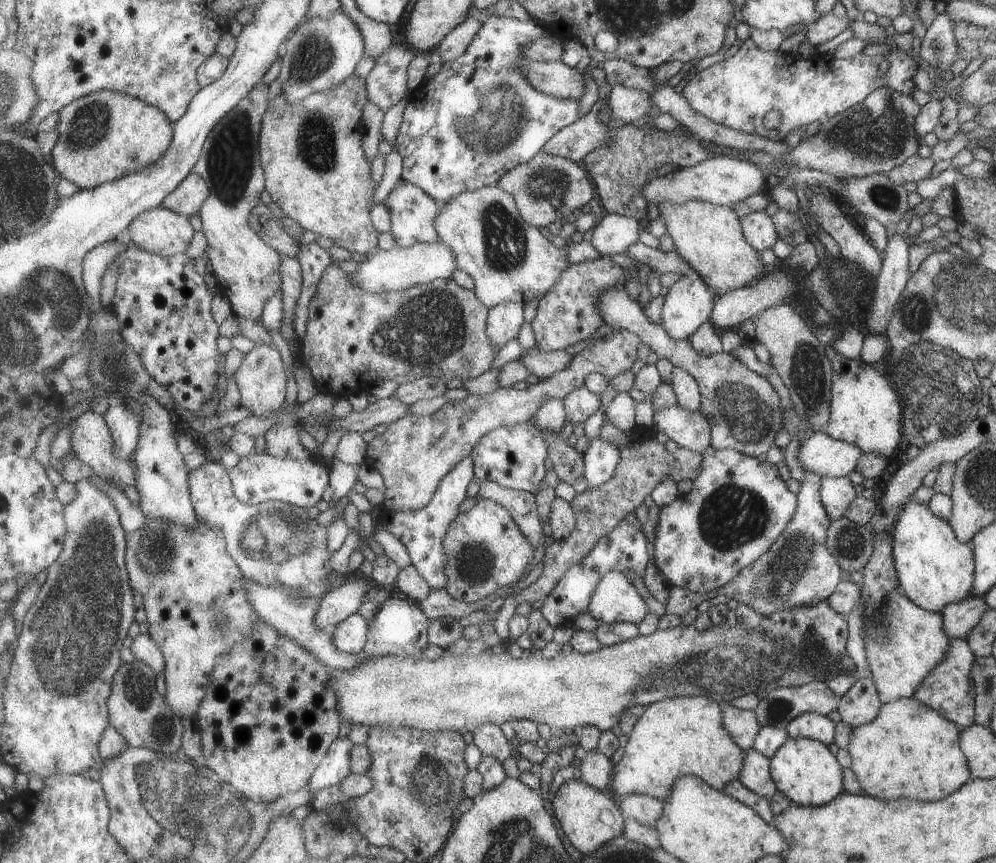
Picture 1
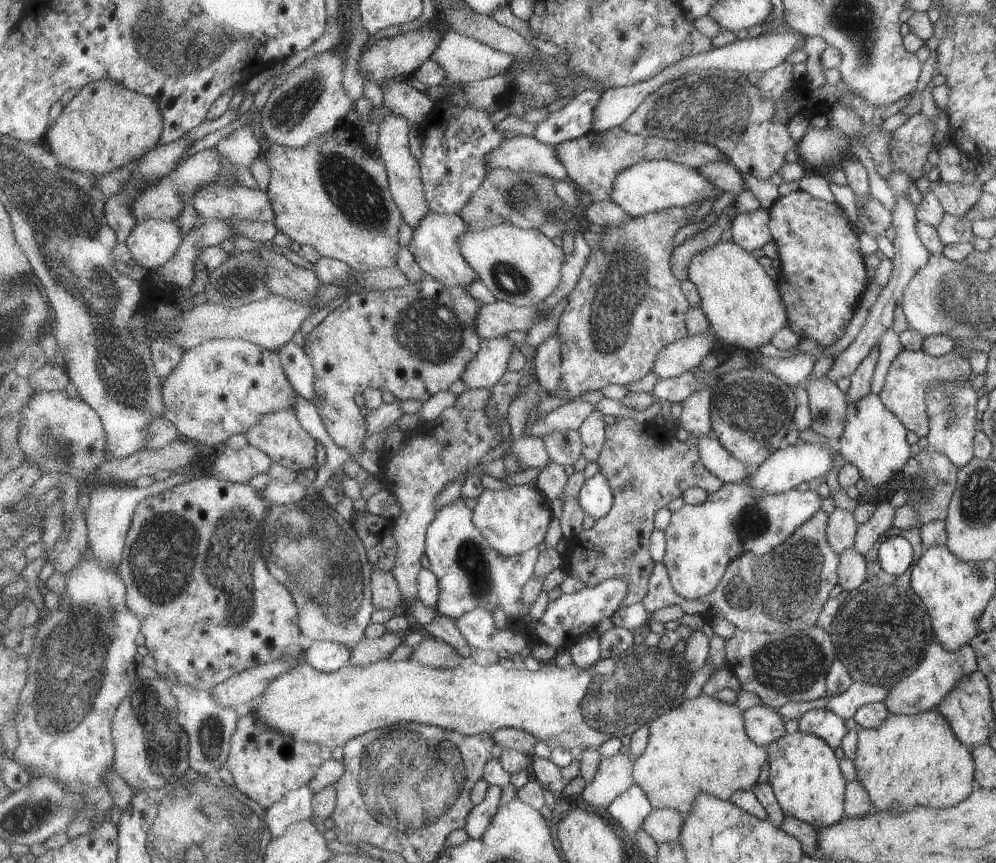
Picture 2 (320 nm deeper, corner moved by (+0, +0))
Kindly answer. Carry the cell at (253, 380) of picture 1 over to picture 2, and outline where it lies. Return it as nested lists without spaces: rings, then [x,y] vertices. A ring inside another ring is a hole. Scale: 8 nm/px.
[[[283,409],[279,413],[265,415],[247,434],[249,442],[271,456],[275,463],[297,472],[313,469],[317,462],[315,440],[301,424],[295,409]]]

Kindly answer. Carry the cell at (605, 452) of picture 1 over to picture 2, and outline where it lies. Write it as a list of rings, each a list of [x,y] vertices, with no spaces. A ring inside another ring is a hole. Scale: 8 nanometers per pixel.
[[[595,474],[583,484],[579,502],[596,521],[609,514],[614,505],[614,490],[604,474]]]

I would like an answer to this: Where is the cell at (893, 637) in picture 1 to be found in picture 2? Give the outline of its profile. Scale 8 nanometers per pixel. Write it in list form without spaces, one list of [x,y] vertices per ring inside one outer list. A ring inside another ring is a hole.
[[[933,638],[928,650],[925,651],[924,659],[918,663],[915,670],[888,689],[887,696],[883,700],[884,705],[888,712],[894,715],[916,715],[928,711],[935,708],[940,700],[960,683],[963,675],[970,675],[977,670],[976,655],[969,643],[955,652],[949,652]]]

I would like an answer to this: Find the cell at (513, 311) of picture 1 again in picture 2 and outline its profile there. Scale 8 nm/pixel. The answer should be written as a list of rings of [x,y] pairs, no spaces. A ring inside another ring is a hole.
[[[507,336],[499,337],[497,339],[489,339],[484,340],[481,343],[480,351],[477,353],[475,359],[469,363],[467,372],[462,376],[462,382],[465,384],[467,389],[491,389],[503,376],[505,376],[505,372],[508,370],[508,364],[512,358],[512,352],[515,351],[513,349],[513,344],[517,346],[513,341],[510,341]]]

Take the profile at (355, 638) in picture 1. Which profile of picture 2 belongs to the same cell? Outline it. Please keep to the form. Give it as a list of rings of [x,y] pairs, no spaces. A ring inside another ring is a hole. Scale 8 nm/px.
[[[314,641],[305,651],[304,662],[308,662],[317,670],[332,673],[349,664],[352,649],[341,643]]]

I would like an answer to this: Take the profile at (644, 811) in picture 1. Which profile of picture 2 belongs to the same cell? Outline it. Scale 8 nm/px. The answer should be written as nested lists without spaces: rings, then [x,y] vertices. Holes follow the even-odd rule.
[[[653,809],[642,824],[647,832],[657,843],[680,842],[683,825],[688,815],[675,809]]]

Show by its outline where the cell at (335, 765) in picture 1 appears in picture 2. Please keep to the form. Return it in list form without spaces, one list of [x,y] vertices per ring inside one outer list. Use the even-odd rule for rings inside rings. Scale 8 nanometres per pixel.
[[[305,785],[289,791],[279,802],[270,806],[266,812],[266,823],[273,838],[283,836],[291,823],[307,819],[315,821],[314,790]]]

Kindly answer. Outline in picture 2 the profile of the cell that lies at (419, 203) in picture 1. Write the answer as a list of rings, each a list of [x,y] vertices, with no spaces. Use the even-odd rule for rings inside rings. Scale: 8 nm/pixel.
[[[433,210],[425,216],[419,226],[413,230],[413,240],[409,250],[415,255],[417,262],[426,270],[432,278],[441,281],[451,288],[469,288],[475,281],[480,280],[480,274],[469,264],[463,256],[459,239],[467,231],[471,230],[461,215],[439,214]]]

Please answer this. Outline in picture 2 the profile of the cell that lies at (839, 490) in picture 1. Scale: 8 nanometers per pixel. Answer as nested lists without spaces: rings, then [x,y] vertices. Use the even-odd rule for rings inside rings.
[[[837,507],[828,515],[825,534],[831,550],[840,554],[854,545],[857,524],[853,515]]]

